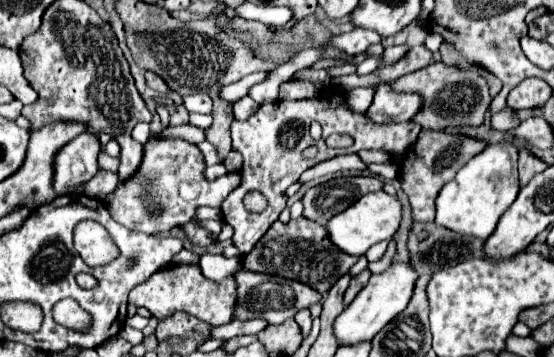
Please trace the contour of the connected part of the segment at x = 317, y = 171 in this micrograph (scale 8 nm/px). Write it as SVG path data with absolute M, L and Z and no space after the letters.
M356 154L338 156L338 158L332 158L332 160L326 160L326 162L316 164L308 172L302 172L302 176L300 176L298 182L304 184L304 182L310 182L310 180L320 178L324 174L332 174L332 172L340 172L340 170L366 170L366 164Z

